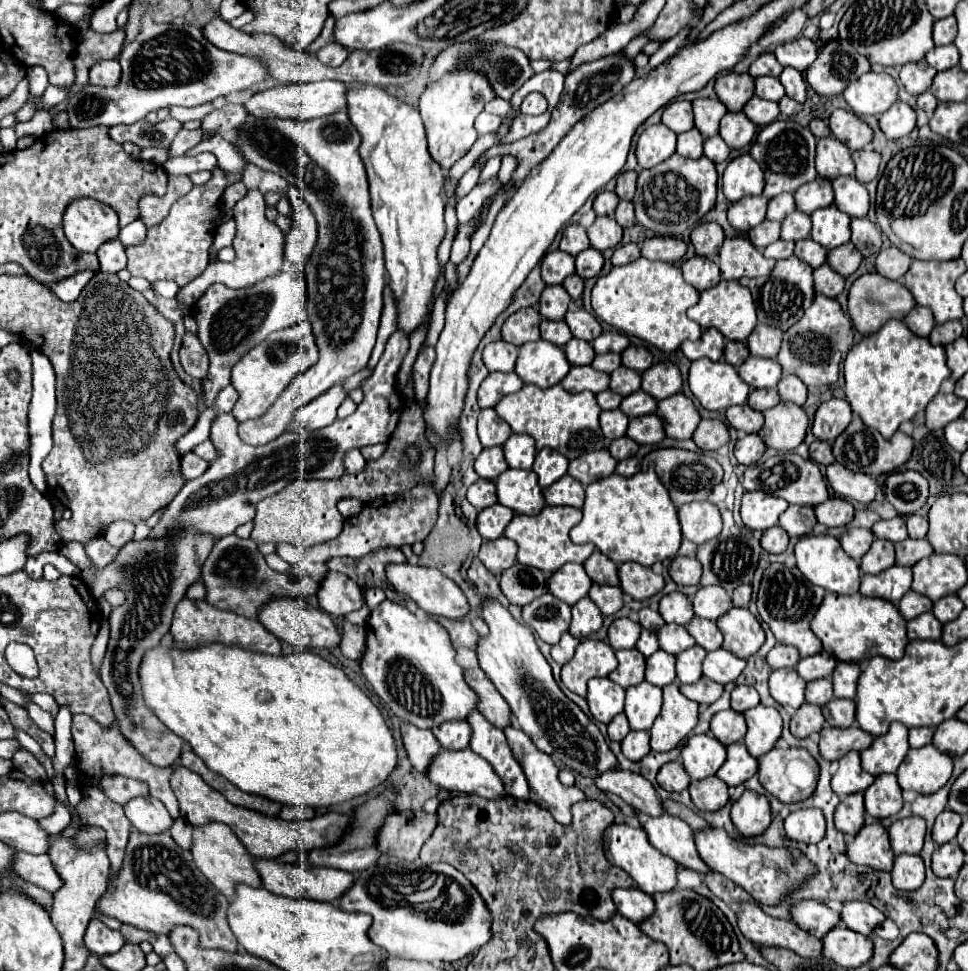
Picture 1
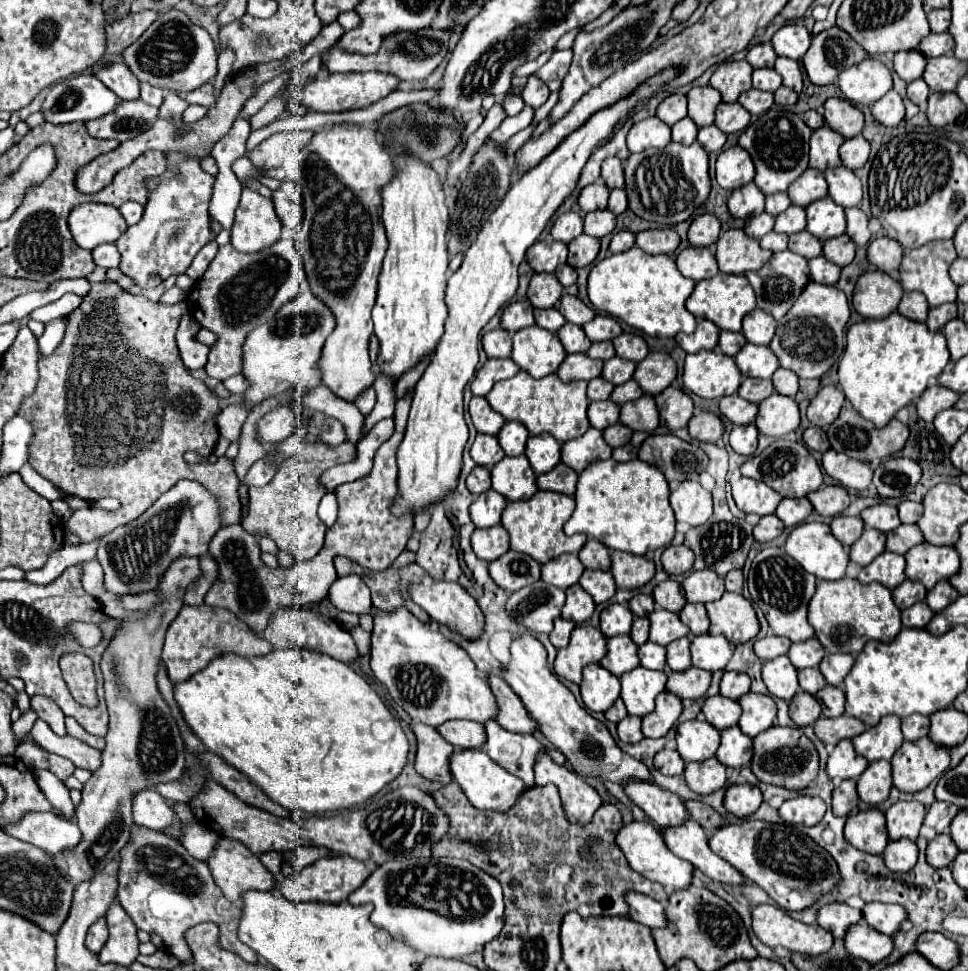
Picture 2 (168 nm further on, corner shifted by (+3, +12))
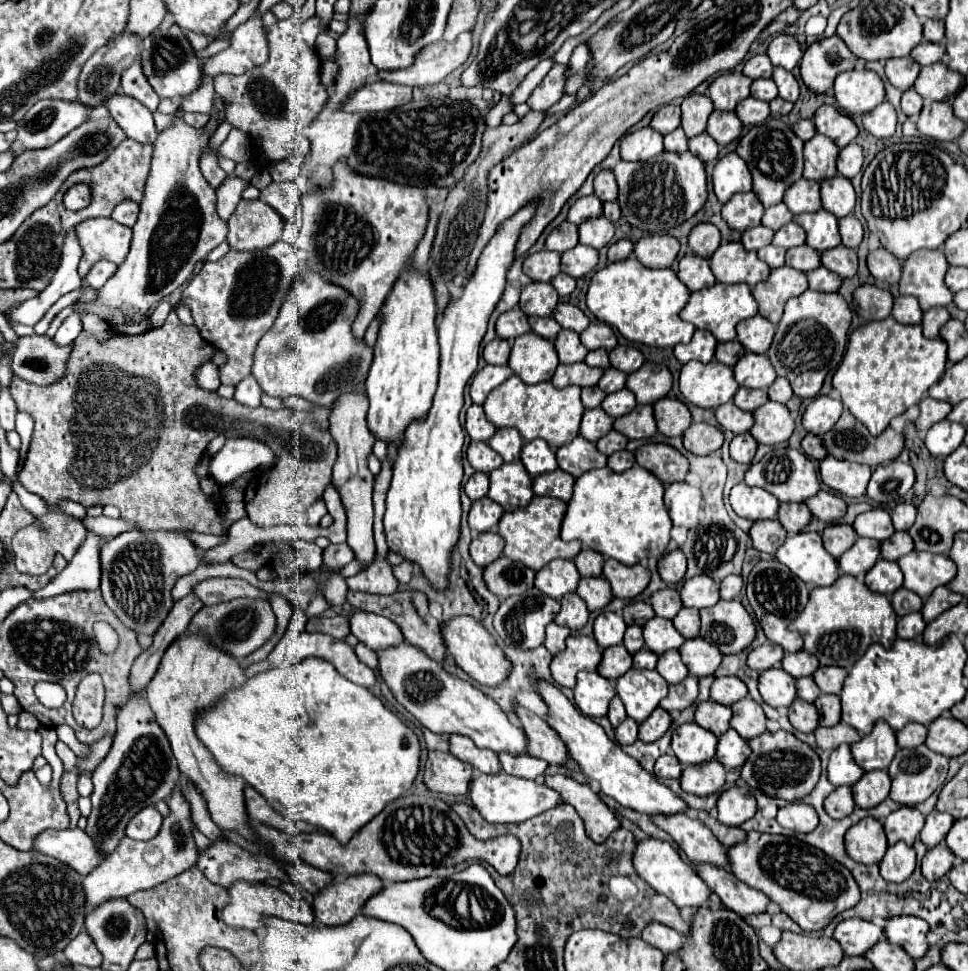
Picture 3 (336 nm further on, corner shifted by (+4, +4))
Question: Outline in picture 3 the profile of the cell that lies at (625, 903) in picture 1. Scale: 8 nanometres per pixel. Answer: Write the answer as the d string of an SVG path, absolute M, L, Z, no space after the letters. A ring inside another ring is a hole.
M649 923L645 929L643 929L643 935L641 935L647 943L655 945L657 949L661 949L665 955L667 953L675 953L681 945L683 945L683 935L665 927L663 923Z

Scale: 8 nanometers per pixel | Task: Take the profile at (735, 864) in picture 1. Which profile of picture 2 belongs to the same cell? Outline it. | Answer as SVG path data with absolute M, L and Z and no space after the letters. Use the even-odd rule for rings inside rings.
M744 819L742 823L720 827L708 843L716 855L742 871L746 879L760 885L786 911L808 909L842 879L832 855L788 823Z

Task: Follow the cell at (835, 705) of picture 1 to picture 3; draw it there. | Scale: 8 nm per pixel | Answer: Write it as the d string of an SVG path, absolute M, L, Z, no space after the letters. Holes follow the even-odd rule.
M821 695L815 701L815 707L821 713L821 725L825 727L833 727L841 721L841 701L837 695Z

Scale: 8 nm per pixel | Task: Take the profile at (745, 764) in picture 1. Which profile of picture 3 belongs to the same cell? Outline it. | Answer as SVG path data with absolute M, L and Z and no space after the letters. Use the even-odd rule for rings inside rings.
M729 729L727 733L723 733L723 735L719 737L715 759L717 759L727 771L741 769L749 755L751 755L749 743L747 743L735 729Z

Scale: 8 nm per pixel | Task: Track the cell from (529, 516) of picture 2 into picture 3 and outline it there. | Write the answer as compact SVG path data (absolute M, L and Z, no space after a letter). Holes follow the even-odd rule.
M533 497L531 503L523 509L517 509L517 511L511 511L511 513L505 513L499 521L499 535L505 539L505 549L503 549L503 555L513 559L513 561L519 561L519 563L525 563L527 567L533 567L533 571L539 571L541 567L545 567L549 561L561 557L561 559L573 559L583 543L581 541L561 541L561 523L563 523L563 517L567 513L567 503L561 501L561 499L555 499L555 497Z

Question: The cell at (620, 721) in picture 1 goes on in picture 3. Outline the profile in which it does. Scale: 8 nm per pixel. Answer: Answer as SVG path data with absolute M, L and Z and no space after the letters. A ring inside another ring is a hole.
M615 697L615 699L611 701L607 717L609 717L609 721L611 721L611 725L613 725L613 727L617 727L619 723L623 723L623 721L625 721L625 717L627 717L627 715L625 715L625 707L623 707L623 703L621 703L621 699L619 699L619 697Z

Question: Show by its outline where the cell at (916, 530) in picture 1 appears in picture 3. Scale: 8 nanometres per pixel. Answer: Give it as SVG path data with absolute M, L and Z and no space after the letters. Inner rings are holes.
M899 503L893 511L891 511L891 519L897 531L909 531L909 527L913 525L913 519L917 515L917 509L911 503Z

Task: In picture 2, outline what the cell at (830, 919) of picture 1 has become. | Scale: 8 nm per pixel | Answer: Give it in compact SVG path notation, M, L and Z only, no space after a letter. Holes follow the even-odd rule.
M830 903L818 911L818 925L822 925L838 939L844 939L848 929L860 921L862 921L862 911L852 909L846 903Z

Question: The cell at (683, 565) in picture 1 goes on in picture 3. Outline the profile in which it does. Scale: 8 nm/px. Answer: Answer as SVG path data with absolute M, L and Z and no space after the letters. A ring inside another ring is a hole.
M677 549L677 551L671 551L671 553L665 553L661 559L659 559L659 575L665 583L679 583L687 571L687 563L685 563L685 555Z

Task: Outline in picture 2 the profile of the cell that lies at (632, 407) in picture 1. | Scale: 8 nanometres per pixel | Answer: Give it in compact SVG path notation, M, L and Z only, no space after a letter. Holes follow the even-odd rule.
M626 381L626 383L622 383L622 385L616 385L614 387L614 391L612 391L612 395L610 395L610 399L614 401L614 403L618 403L618 405L622 405L622 403L628 403L628 401L634 401L634 399L638 399L642 395L642 389L638 387L638 383L636 381Z

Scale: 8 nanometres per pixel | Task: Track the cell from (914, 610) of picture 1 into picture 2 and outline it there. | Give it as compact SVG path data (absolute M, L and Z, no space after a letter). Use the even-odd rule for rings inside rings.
M906 579L906 581L902 581L902 583L892 591L892 595L894 595L896 607L906 609L906 607L912 607L912 605L918 603L918 601L924 601L924 597L926 597L926 587L922 587L922 583L918 583L918 581Z

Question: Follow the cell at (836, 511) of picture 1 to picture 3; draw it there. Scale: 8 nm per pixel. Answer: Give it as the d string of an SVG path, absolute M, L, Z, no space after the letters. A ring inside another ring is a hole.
M819 491L817 495L809 497L805 501L805 505L809 507L813 517L817 517L819 521L825 521L825 523L835 523L835 521L843 519L845 509L847 509L845 501L831 491Z

